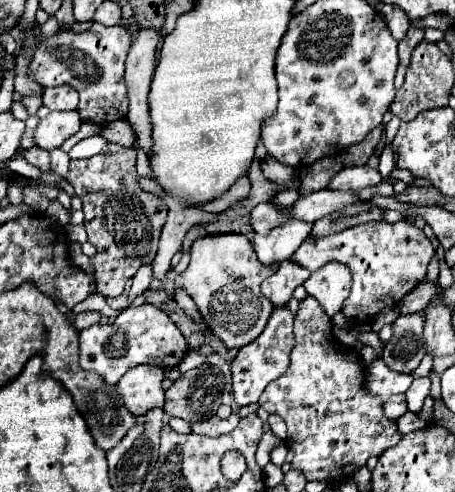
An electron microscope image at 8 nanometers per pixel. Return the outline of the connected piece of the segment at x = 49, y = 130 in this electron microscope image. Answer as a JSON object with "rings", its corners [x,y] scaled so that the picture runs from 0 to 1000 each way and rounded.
{"rings":[[[141,224],[141,228],[110,228],[97,244],[88,244],[75,285],[84,301],[114,305],[127,301],[149,276],[167,272],[176,260],[176,232],[171,224]]]}

